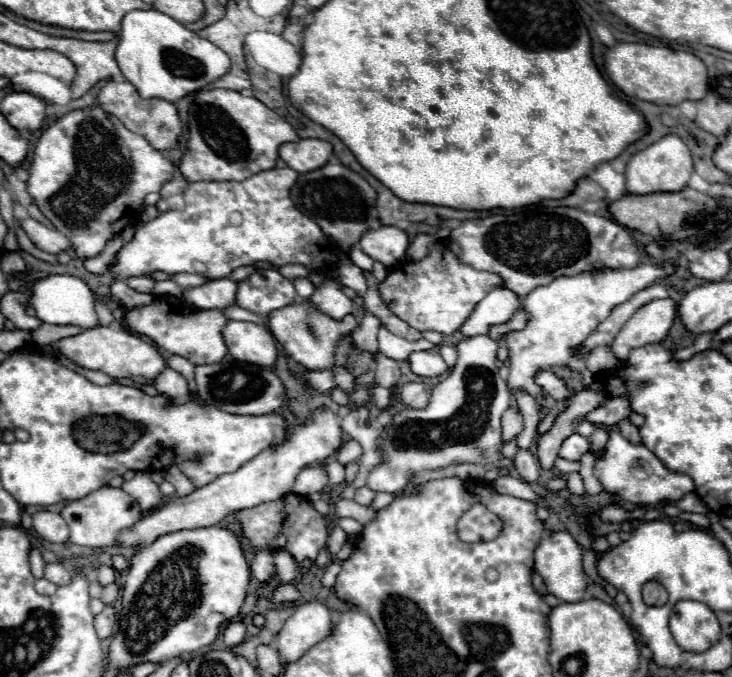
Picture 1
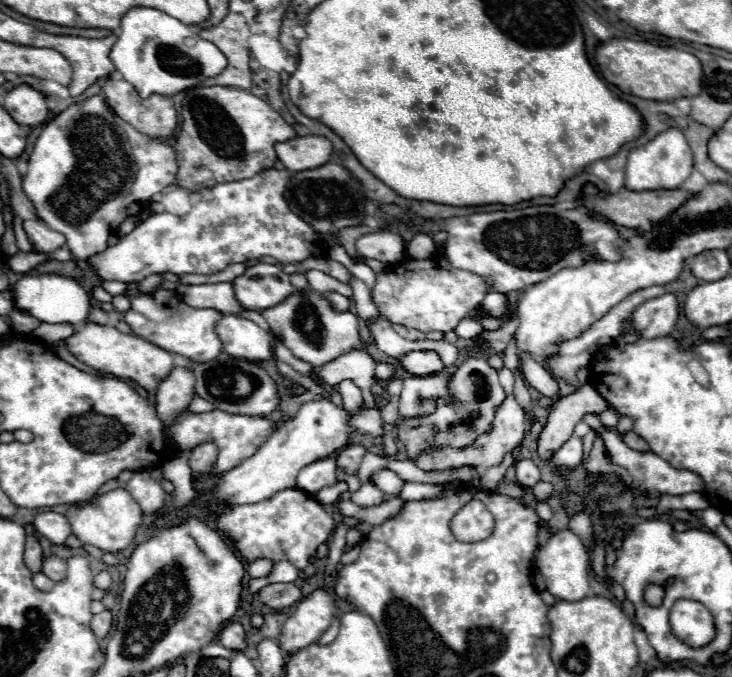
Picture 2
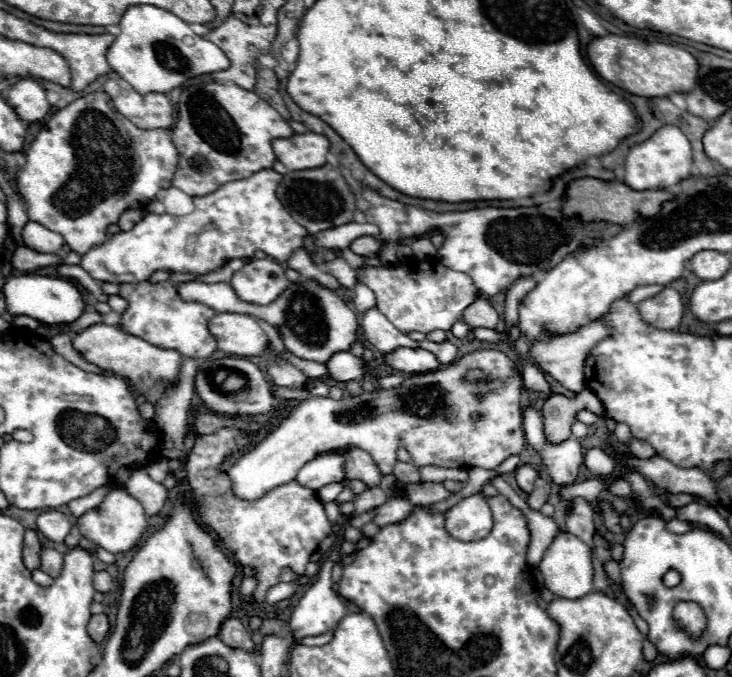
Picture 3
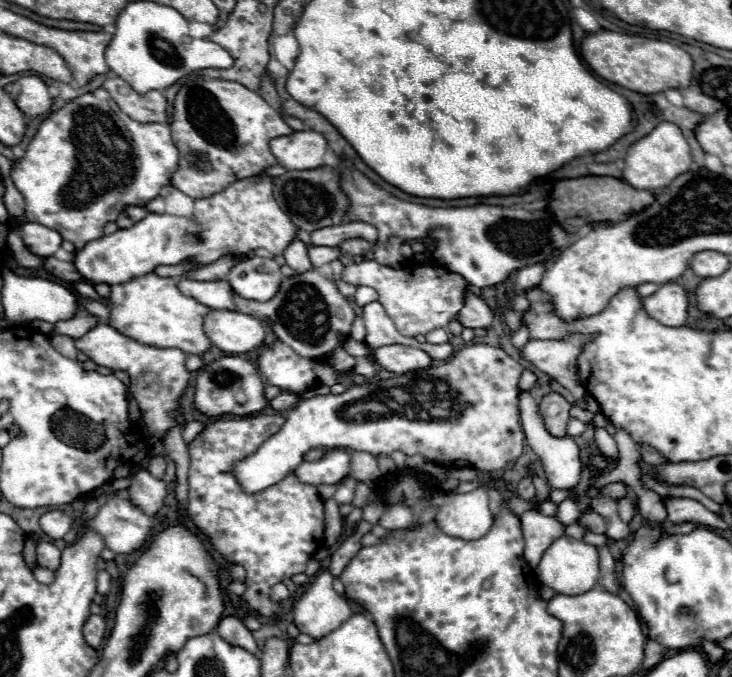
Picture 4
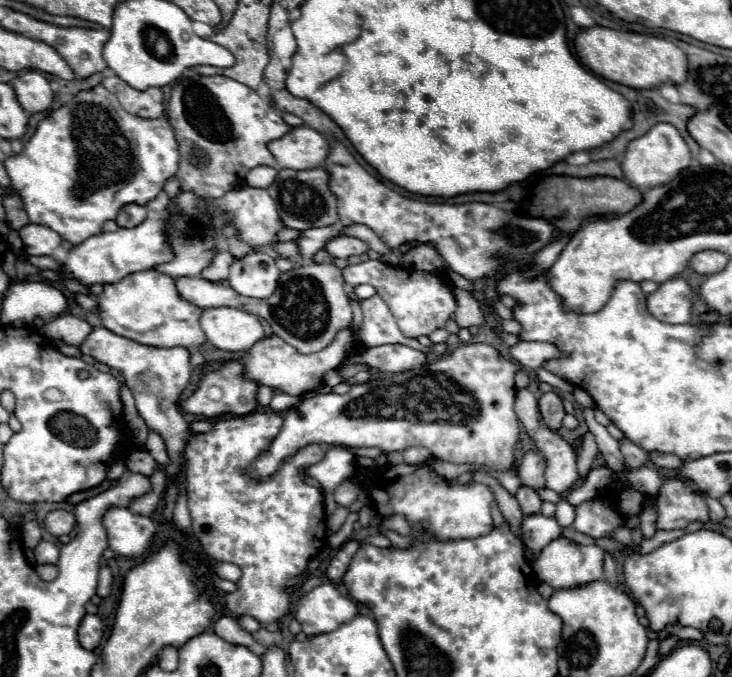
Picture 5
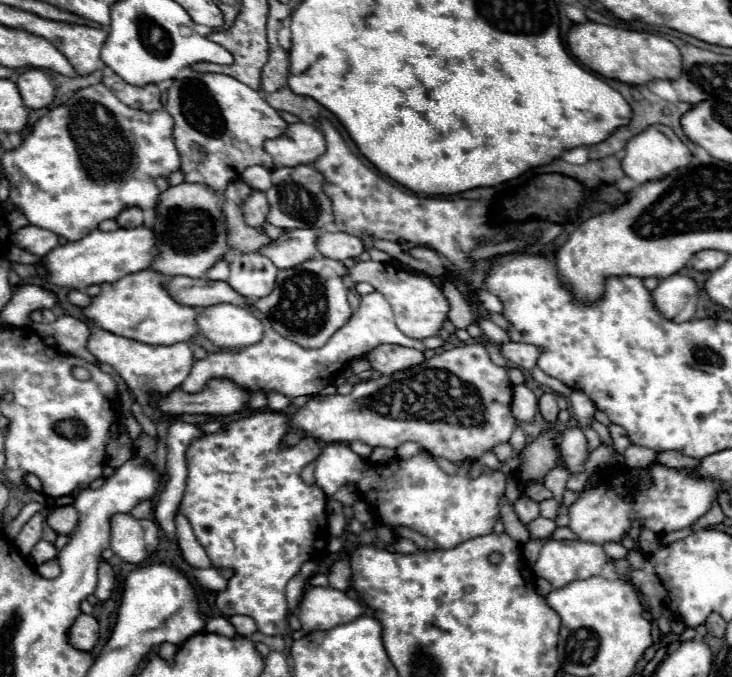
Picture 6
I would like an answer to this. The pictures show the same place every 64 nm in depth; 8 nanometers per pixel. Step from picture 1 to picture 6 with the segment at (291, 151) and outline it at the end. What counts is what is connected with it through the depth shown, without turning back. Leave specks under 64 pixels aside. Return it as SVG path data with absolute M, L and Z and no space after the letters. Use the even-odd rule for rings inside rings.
M296 122L288 126L288 132L284 136L266 140L264 150L274 158L274 164L280 166L302 166L316 162L326 152L326 140L324 134L304 122Z

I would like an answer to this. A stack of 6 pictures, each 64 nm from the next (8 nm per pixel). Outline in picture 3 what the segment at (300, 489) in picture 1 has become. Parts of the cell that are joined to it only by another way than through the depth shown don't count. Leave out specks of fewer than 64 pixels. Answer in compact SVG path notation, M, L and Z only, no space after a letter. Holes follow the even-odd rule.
M330 452L324 456L318 456L316 460L310 460L300 468L296 480L310 490L320 490L326 484L332 482L342 482L342 454L340 452Z

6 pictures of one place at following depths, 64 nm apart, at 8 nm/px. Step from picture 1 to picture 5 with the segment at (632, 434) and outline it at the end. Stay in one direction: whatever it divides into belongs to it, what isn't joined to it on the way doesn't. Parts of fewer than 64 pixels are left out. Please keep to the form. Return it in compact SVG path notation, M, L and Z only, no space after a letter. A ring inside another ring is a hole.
M650 452L648 454L648 460L656 466L656 468L664 468L664 470L676 470L682 460L678 456L672 456L672 454L660 454L660 452Z

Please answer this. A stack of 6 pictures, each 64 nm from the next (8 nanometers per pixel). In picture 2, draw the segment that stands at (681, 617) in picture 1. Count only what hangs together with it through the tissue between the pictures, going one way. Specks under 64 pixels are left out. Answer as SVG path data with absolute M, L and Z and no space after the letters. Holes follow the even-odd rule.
M678 600L670 612L672 634L690 648L702 648L716 636L714 618L708 608L696 600Z

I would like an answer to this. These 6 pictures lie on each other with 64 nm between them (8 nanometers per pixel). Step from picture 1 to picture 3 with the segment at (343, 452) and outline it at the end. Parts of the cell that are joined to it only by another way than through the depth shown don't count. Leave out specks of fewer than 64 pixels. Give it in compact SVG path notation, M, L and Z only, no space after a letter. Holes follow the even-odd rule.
M350 448L344 452L344 472L346 472L346 480L358 478L368 486L378 486L382 478L374 460L368 456L368 452L360 448Z

